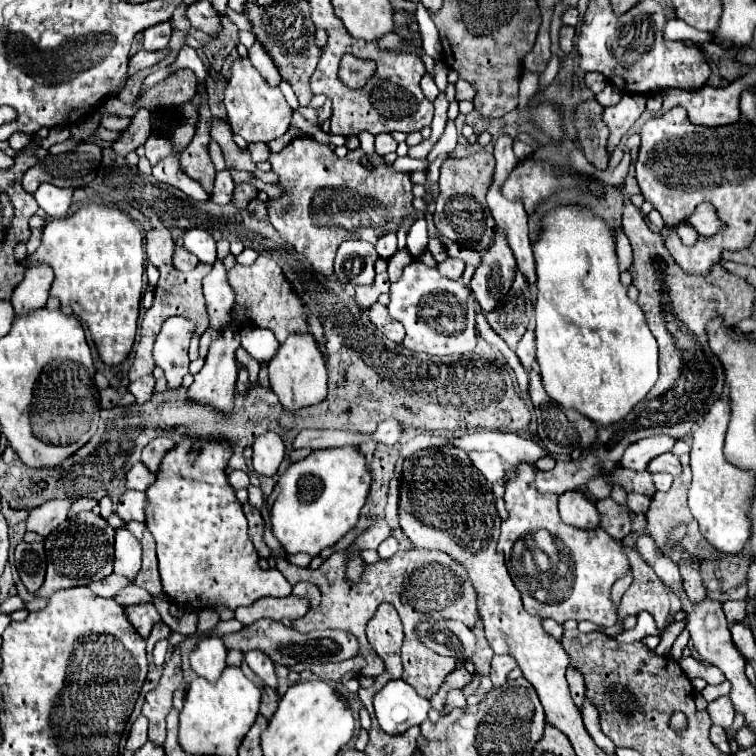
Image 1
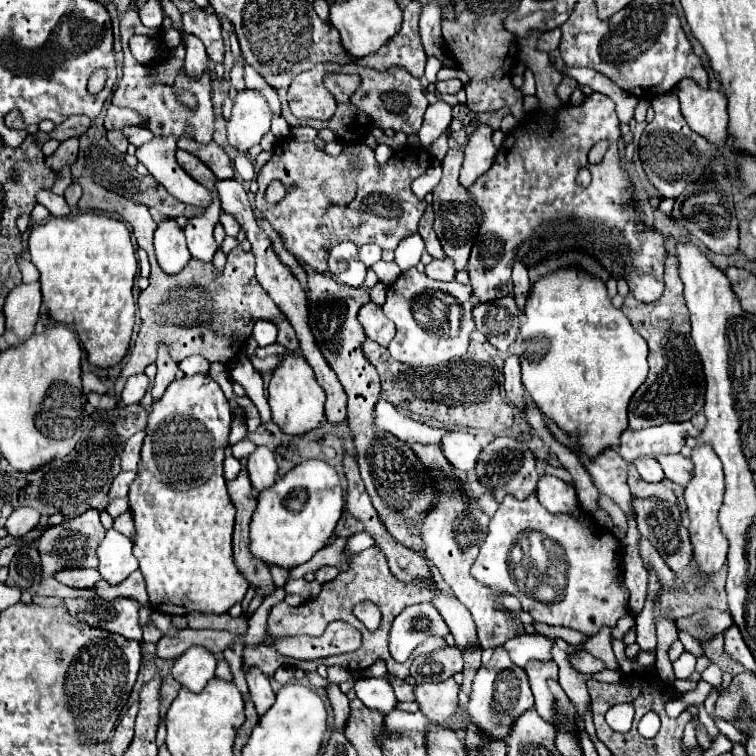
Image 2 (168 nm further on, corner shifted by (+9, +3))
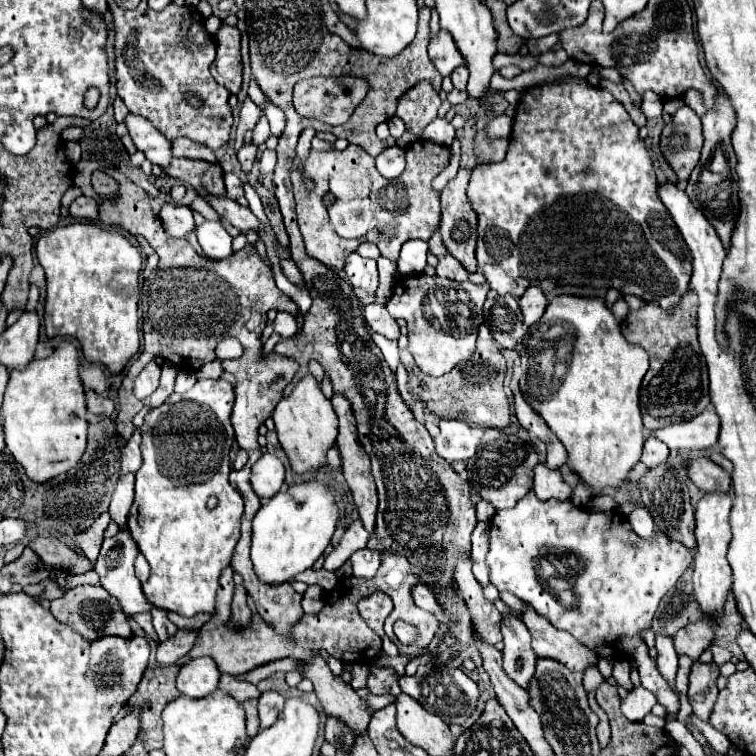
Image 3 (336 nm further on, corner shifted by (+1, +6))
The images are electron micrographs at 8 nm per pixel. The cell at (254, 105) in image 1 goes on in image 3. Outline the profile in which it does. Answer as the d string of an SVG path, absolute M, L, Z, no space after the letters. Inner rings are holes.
M252 141L244 143L240 149L238 149L238 161L242 165L242 169L248 173L252 169L252 163L256 159L256 153L258 153L258 145L254 145Z

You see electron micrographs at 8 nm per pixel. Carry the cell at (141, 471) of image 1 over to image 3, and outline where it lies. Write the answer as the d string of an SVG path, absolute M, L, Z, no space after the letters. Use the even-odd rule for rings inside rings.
M128 473L128 475L120 475L120 481L116 485L116 491L112 495L112 501L110 501L110 517L120 525L124 527L126 525L126 519L128 519L128 511L132 507L132 501L134 501L134 473Z

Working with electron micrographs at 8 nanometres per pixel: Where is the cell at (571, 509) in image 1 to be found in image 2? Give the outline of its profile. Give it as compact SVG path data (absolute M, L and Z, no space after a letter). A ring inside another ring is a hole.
M542 476L536 486L536 498L550 512L574 512L578 510L578 496L574 486L562 482L556 476Z

